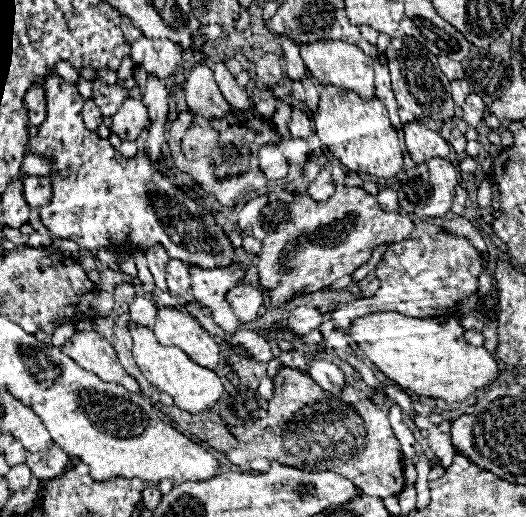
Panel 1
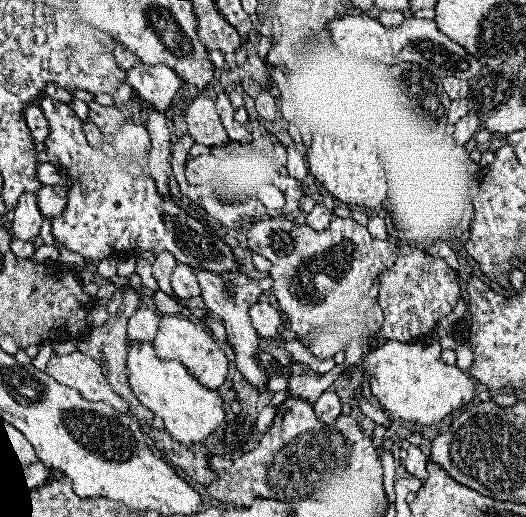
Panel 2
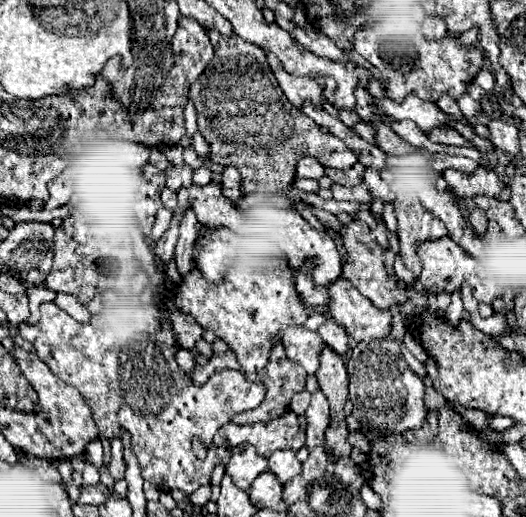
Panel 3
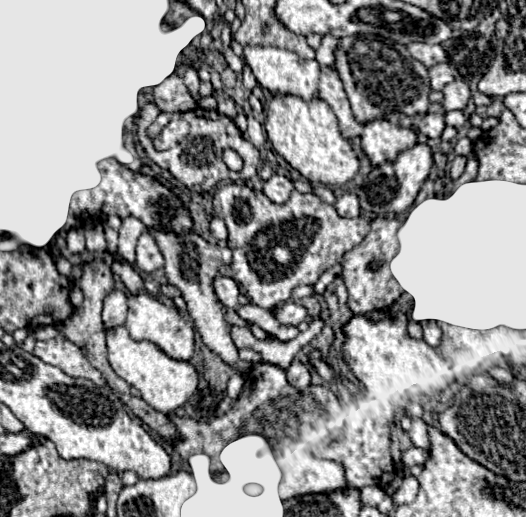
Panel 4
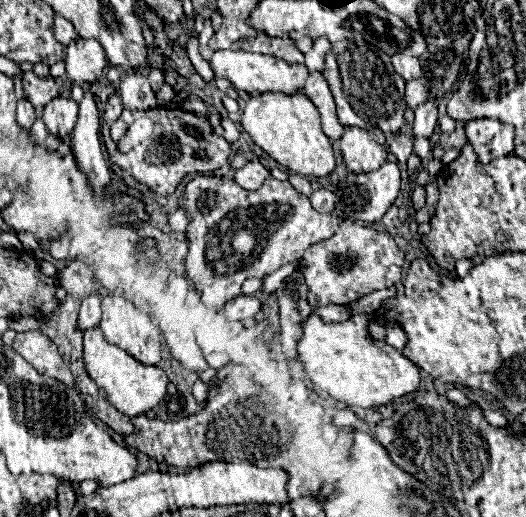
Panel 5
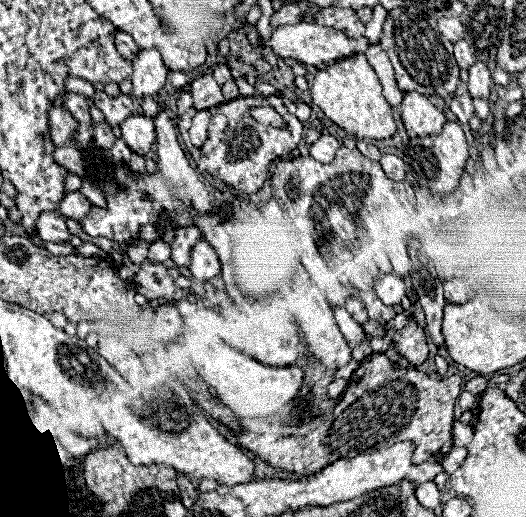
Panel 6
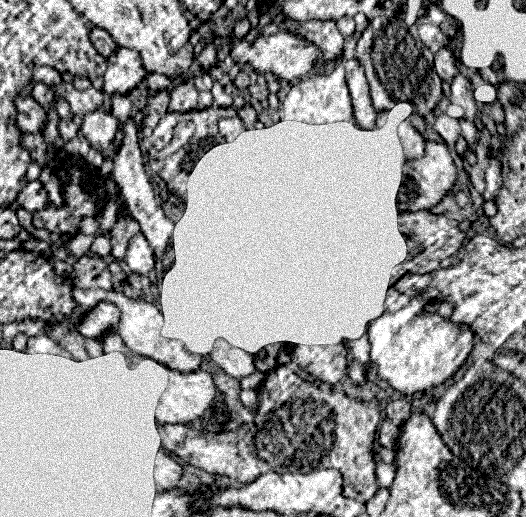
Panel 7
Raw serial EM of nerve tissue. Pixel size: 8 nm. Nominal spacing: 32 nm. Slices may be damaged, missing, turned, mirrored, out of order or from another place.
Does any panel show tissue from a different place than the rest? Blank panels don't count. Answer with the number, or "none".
3

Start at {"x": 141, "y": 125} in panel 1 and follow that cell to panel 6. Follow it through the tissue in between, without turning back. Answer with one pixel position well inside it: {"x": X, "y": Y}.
{"x": 139, "y": 132}

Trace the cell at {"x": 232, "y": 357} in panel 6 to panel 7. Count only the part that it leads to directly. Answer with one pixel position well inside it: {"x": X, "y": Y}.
{"x": 171, "y": 397}

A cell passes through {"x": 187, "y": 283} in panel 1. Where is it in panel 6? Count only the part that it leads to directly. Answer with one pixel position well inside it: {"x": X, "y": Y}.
{"x": 205, "y": 265}

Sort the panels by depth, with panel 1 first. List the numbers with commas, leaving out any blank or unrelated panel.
1, 2, 4, 5, 6, 7

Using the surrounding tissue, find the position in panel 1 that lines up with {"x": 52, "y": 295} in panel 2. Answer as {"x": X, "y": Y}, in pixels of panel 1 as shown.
{"x": 60, "y": 277}

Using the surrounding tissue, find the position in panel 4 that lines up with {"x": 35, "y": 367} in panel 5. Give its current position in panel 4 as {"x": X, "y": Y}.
{"x": 63, "y": 370}

